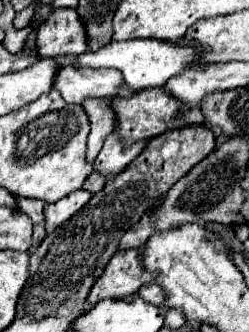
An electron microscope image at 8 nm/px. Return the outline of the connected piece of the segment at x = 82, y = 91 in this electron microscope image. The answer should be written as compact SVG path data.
M73 55L59 57L63 65L55 77L55 89L67 103L81 105L85 99L115 99L123 85L123 75L115 69L83 69L71 59Z

